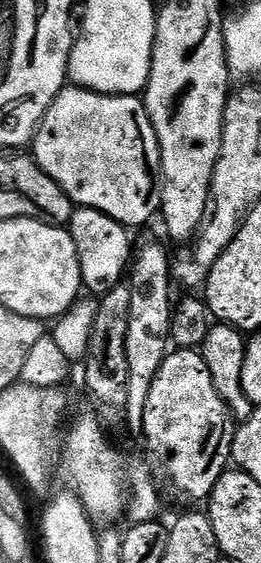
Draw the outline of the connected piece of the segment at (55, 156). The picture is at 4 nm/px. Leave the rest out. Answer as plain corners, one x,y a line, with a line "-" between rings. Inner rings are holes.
66,85
38,126
31,154
78,207
103,212
126,228
145,226
158,217
163,189
161,149
140,97
97,94

